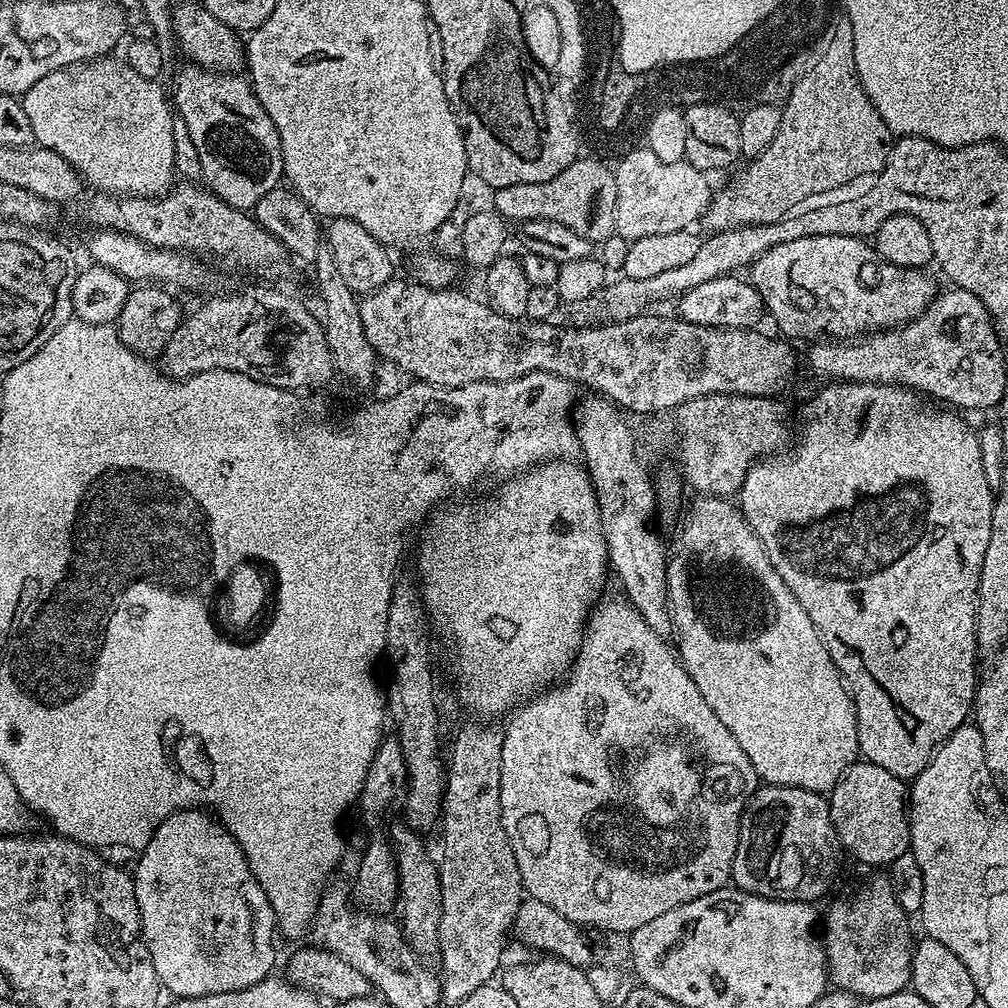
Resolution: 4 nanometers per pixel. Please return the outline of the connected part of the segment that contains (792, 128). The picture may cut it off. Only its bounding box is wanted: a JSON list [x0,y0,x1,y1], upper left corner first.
[702,14,894,232]

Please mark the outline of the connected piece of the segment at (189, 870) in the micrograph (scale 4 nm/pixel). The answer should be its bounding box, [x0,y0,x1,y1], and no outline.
[132,808,278,997]

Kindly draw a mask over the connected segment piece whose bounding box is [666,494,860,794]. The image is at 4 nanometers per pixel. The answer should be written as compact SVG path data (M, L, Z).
M700 494L695 498L697 500L692 505L689 503L683 509L682 515L675 525L675 527L677 526L676 537L673 538L672 544L670 540L668 569L666 570L668 602L672 605L672 623L680 662L690 674L690 678L694 678L694 686L698 686L702 698L706 698L706 706L710 706L710 710L714 710L714 714L718 714L722 726L726 726L726 730L730 730L730 734L734 734L738 746L742 746L742 750L746 750L746 758L750 758L757 777L765 785L801 788L821 794L831 793L833 786L842 779L846 769L851 764L857 763L860 756L856 708L852 705L852 693L848 691L843 676L834 666L814 622L810 622L810 614L806 614L806 610L802 610L802 606L798 602L798 598L794 598L790 586L786 586L786 582L782 582L782 574L778 574L778 570L774 570L770 556L766 554L766 548L762 546L758 534L754 534L754 530L746 522L739 507L731 499L723 496Z

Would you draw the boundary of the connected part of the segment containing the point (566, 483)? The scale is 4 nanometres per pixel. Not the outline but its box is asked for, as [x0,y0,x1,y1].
[418,458,610,718]

